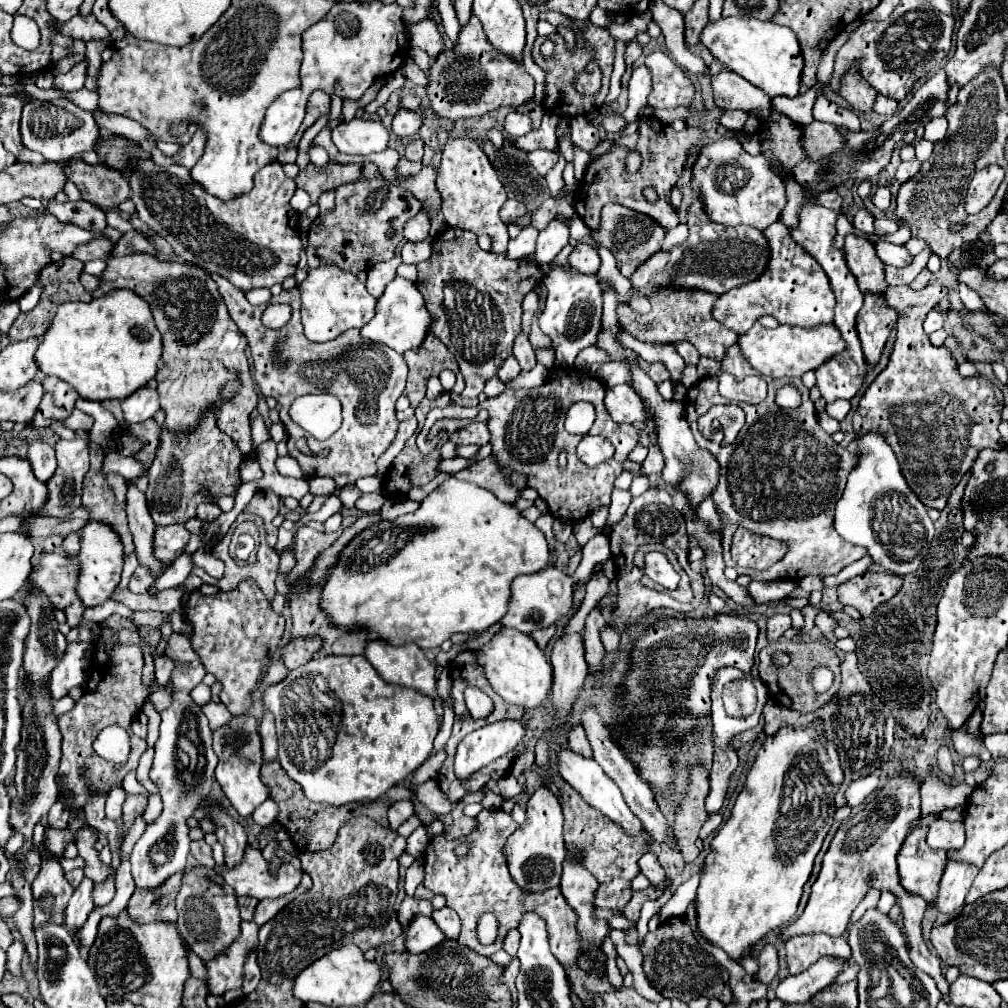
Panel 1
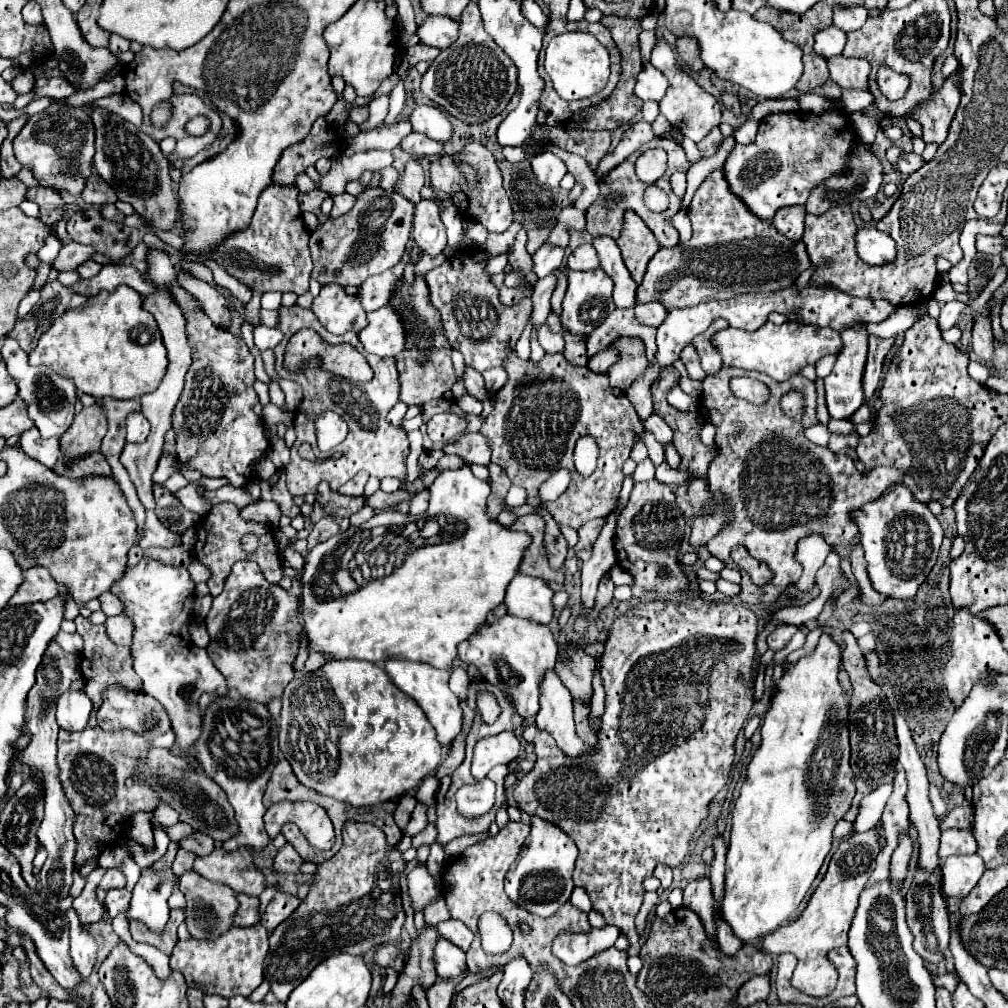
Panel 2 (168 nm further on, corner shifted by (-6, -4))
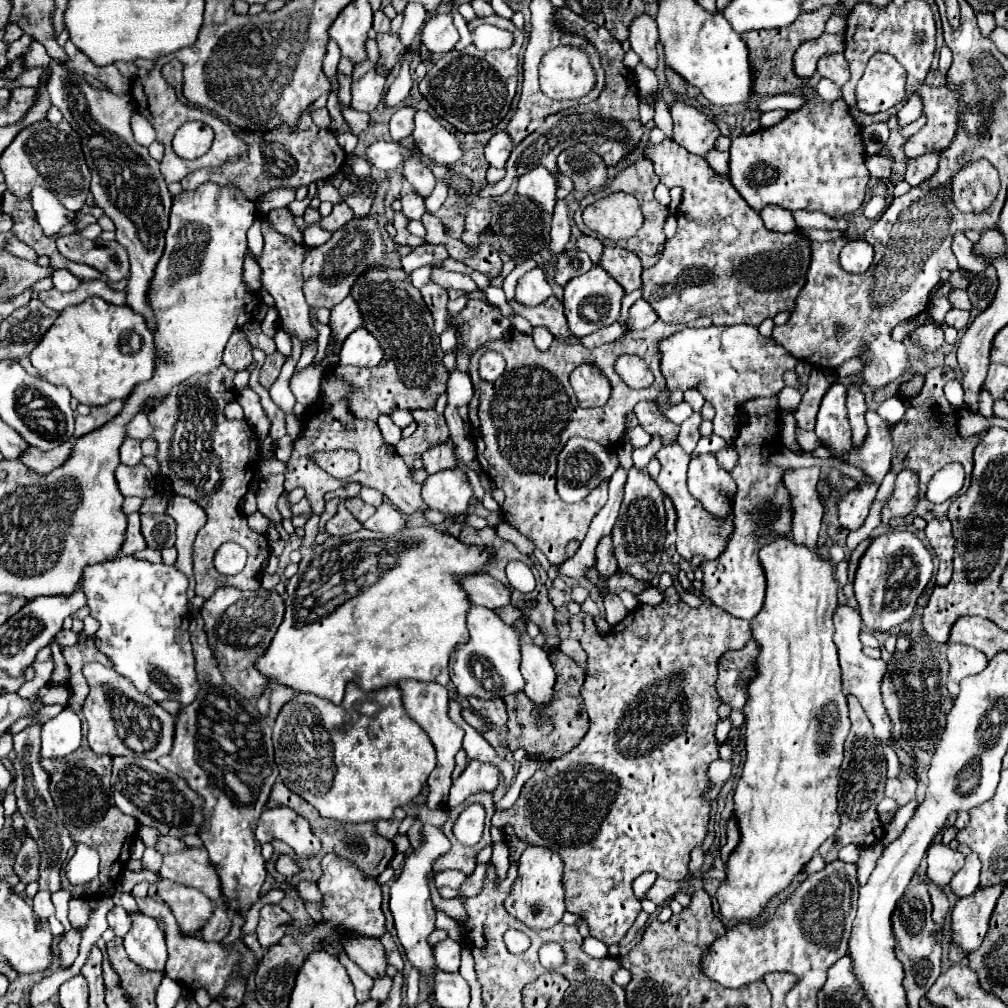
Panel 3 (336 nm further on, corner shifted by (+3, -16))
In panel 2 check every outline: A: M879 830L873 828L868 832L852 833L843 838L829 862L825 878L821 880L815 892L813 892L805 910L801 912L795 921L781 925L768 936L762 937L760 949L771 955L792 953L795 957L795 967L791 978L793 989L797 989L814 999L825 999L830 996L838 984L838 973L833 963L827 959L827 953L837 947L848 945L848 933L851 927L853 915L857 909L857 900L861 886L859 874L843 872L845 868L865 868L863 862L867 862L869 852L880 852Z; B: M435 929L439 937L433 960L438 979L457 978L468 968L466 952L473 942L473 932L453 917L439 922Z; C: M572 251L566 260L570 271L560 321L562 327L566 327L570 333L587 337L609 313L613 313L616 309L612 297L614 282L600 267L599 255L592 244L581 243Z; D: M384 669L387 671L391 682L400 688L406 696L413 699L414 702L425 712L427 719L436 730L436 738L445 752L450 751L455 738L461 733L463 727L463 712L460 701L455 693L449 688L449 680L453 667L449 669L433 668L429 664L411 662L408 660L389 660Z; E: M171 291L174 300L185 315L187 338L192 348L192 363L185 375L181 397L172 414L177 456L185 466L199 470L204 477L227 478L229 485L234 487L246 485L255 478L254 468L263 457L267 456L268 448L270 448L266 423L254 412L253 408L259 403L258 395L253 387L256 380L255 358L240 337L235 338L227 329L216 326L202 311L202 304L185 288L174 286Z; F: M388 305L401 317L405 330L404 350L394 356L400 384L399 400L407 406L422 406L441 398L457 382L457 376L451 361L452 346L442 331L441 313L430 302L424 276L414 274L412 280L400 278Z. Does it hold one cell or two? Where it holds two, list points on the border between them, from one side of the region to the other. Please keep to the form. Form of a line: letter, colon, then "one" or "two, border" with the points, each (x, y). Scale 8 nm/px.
A: one
B: two, border (439, 936), (448, 939), (465, 952)
C: two, border (600, 267), (593, 270), (570, 270)
D: one
E: one
F: one

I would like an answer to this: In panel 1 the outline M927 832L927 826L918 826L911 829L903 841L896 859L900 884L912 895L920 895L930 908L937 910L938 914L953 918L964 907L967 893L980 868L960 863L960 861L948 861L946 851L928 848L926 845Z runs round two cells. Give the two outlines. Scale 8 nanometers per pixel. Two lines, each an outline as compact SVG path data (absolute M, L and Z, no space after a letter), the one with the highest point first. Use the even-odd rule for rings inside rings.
M927 826L911 829L896 860L901 886L912 895L920 895L929 906L937 897L948 859L946 851L928 848L927 832Z
M947 861L943 877L939 881L937 897L930 903L930 908L950 918L956 916L964 907L967 893L979 870L976 866L960 861Z

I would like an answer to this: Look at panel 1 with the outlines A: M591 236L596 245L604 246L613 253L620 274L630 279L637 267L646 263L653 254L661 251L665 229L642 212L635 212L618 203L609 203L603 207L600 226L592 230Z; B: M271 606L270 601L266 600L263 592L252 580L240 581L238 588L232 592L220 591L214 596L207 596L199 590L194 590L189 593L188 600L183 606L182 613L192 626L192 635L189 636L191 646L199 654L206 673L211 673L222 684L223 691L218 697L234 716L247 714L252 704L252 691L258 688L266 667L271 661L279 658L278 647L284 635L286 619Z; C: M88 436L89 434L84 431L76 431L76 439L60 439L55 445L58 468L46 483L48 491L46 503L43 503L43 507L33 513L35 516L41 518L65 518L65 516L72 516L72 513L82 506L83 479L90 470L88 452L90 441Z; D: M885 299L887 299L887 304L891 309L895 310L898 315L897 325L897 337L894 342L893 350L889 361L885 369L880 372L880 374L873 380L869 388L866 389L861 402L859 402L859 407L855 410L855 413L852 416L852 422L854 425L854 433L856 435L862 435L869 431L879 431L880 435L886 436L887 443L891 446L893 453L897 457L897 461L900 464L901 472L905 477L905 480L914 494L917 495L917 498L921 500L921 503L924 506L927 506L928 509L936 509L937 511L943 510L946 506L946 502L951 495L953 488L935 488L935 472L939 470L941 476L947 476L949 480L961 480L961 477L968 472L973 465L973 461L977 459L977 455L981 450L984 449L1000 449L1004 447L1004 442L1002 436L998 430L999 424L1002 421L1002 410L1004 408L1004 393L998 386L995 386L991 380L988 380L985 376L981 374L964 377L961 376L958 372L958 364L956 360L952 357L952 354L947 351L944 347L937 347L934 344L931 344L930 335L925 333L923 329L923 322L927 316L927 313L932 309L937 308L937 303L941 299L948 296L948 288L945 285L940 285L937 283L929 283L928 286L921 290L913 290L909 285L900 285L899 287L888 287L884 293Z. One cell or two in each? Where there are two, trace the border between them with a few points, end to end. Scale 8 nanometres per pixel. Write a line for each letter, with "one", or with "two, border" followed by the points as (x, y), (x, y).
A: one
B: one
C: one
D: one

